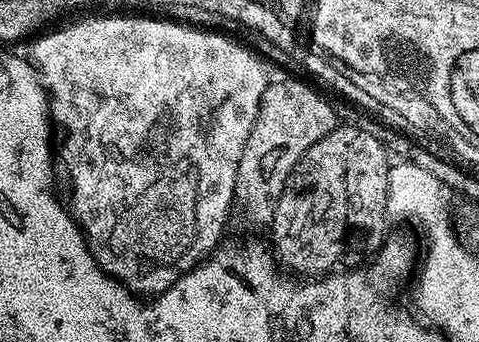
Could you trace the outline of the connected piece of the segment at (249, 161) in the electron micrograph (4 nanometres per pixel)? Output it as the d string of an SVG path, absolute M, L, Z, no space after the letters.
M282 76L279 80L272 79L262 94L257 118L254 120L253 130L241 154L238 163L238 174L235 179L235 196L238 207L241 206L244 218L257 226L268 225L276 210L276 204L284 193L289 174L317 142L338 127L339 118L330 102L315 89L311 88L304 79L295 76Z

